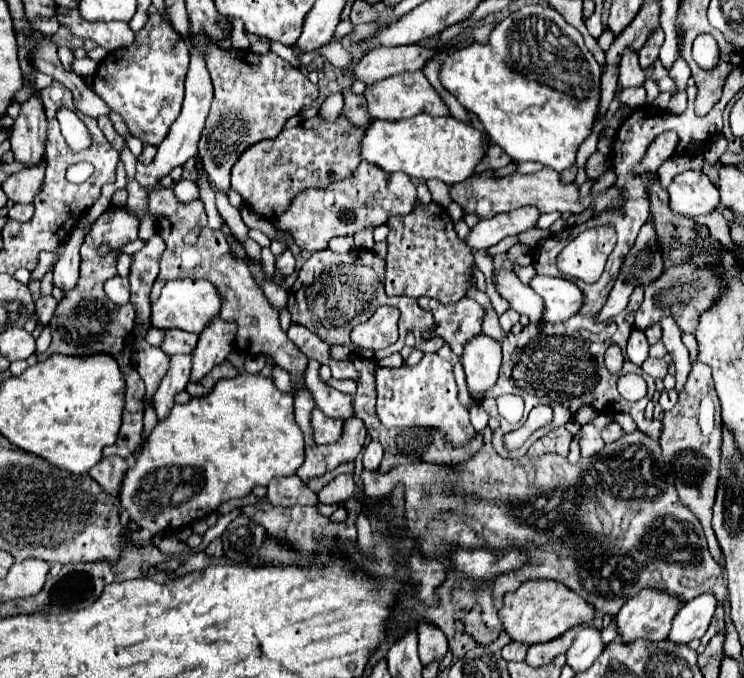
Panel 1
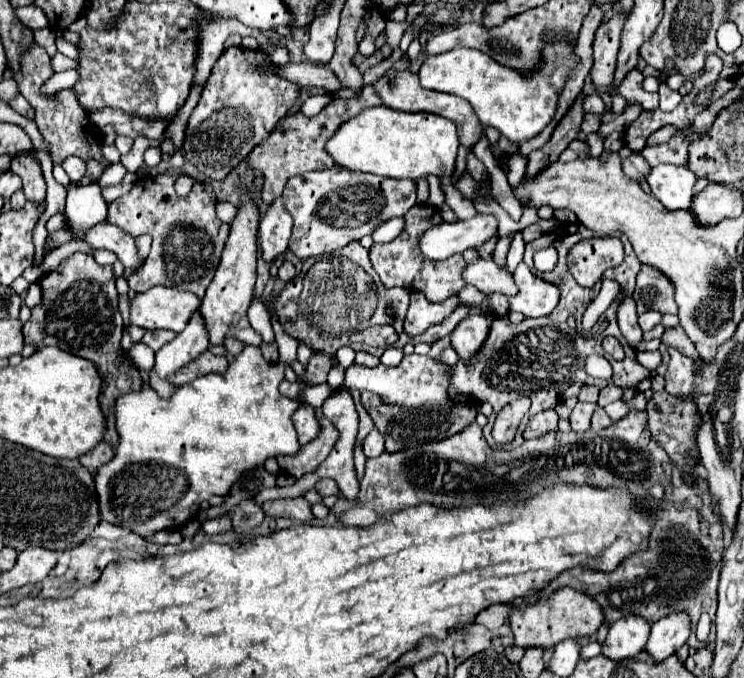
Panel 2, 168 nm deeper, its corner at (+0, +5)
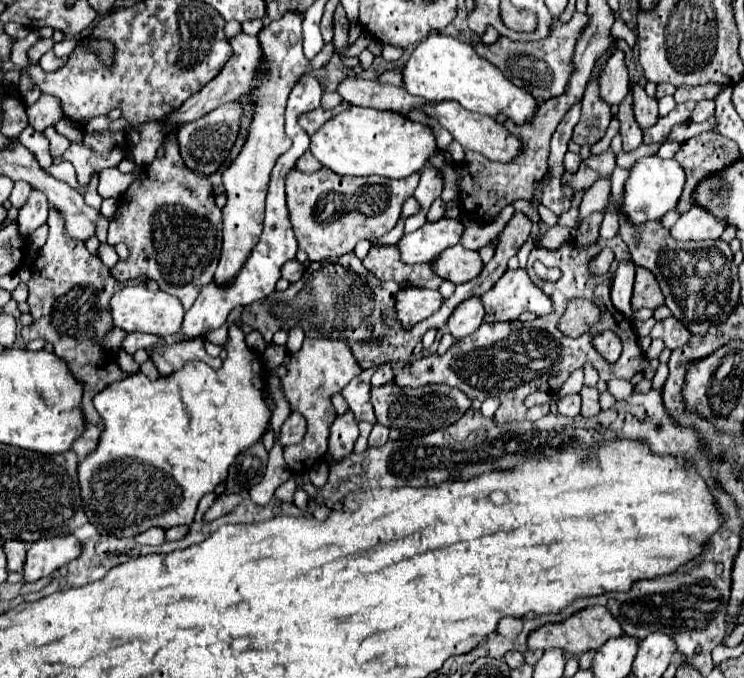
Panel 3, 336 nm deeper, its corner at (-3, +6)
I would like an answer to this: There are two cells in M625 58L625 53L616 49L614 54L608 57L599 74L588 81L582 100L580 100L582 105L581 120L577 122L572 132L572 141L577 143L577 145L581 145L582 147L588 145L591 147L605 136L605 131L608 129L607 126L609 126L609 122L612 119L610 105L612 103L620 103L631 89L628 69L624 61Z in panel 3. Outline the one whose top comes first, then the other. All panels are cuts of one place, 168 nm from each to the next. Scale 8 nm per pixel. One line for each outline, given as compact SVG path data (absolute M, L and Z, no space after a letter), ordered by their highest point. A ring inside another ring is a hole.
M616 49L597 75L599 78L598 97L605 103L620 103L631 89L625 58L625 53Z
M598 76L591 78L586 85L582 100L581 120L575 125L572 132L572 141L577 145L597 144L607 131L612 119L610 103L605 103L598 97Z

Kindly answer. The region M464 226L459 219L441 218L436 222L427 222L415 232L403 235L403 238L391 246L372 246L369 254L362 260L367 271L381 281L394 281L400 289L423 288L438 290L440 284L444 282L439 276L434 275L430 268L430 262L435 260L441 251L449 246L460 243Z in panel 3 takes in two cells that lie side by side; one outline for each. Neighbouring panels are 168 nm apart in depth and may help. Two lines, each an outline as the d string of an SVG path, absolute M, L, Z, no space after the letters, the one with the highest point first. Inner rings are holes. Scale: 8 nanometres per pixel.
M441 218L427 222L415 232L403 235L396 243L402 263L430 263L441 251L460 243L464 226L459 219Z
M397 245L372 246L368 253L362 260L367 271L373 273L378 280L396 282L400 289L412 287L438 290L444 282L439 276L434 275L430 263L402 263Z

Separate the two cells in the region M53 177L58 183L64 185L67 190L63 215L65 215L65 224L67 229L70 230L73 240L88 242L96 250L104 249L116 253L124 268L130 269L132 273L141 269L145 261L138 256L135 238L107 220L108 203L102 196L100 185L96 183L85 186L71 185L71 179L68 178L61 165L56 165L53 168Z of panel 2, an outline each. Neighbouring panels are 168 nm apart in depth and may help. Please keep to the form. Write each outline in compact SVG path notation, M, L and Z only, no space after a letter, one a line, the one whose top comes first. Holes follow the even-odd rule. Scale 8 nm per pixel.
M61 165L53 168L53 177L66 187L67 197L63 208L65 224L73 240L83 240L88 230L107 220L108 203L102 196L100 185L71 185L71 179Z
M108 220L95 225L83 237L83 241L96 250L104 249L116 253L124 268L130 269L132 273L141 269L145 262L138 256L138 247L134 239L128 232L109 223Z

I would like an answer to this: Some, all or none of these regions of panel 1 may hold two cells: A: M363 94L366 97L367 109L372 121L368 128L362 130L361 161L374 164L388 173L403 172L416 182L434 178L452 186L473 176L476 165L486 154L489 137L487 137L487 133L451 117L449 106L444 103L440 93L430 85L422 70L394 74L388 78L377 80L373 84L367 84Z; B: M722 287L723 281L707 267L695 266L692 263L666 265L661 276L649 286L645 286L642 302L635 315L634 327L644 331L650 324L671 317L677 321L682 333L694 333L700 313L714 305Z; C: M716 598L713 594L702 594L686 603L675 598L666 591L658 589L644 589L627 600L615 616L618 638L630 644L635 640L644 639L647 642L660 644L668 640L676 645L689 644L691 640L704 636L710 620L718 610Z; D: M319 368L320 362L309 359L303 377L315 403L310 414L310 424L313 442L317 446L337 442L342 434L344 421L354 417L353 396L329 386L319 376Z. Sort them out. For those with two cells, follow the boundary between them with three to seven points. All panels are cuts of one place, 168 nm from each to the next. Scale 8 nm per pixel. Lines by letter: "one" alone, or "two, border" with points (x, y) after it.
A: two, border (450, 116), (434, 116), (423, 112), (400, 119), (374, 118), (372, 120)
B: one
C: two, border (683, 603), (672, 618), (669, 631), (665, 637), (666, 639)
D: two, border (315, 407), (328, 417), (343, 421)

